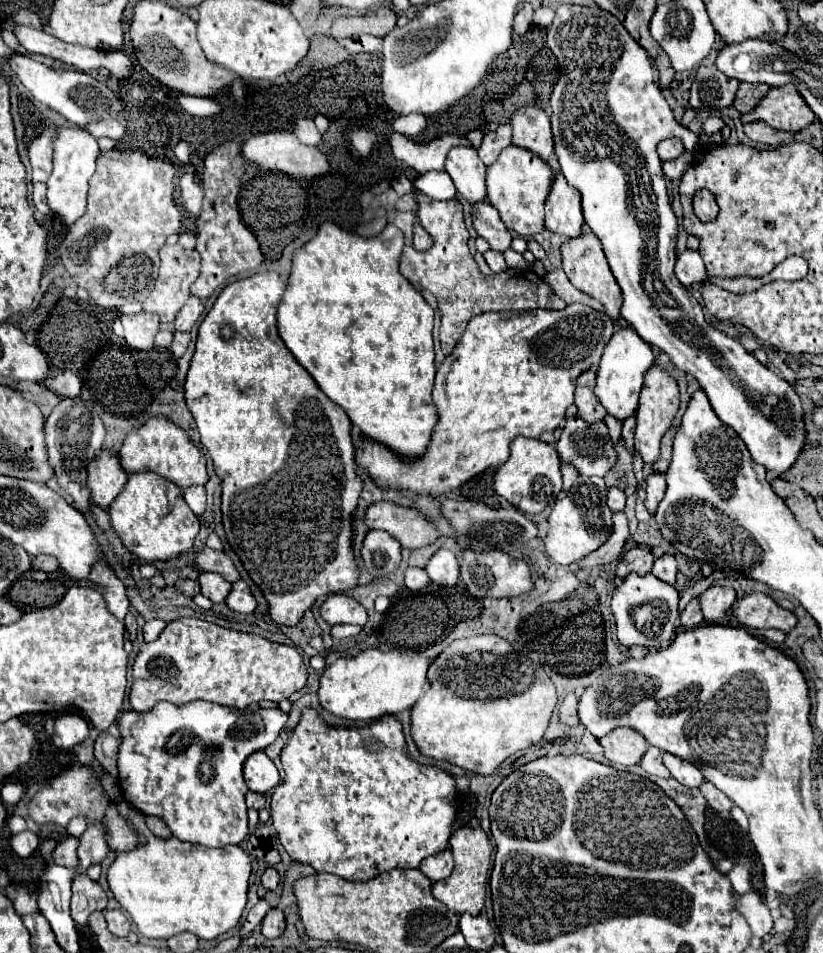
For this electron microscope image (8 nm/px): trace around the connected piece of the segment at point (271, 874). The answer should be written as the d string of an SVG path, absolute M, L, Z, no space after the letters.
M268 867L266 871L264 871L264 875L262 875L262 879L260 879L260 883L262 883L262 887L264 889L276 889L276 885L278 885L278 873L276 873L276 869L272 869L272 867Z

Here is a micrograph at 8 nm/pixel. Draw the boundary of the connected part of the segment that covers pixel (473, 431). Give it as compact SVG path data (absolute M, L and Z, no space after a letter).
M572 303L562 311L534 309L512 313L504 319L500 313L474 315L460 337L460 343L444 359L436 373L432 401L438 411L438 421L432 431L428 449L416 461L408 461L382 443L362 437L356 447L356 463L362 467L374 485L382 489L412 491L416 495L440 497L454 493L478 473L492 465L508 461L508 449L514 437L538 437L544 431L554 431L566 417L566 409L574 403L576 377L602 357L602 349L614 335L612 319L604 311L596 311L582 303Z

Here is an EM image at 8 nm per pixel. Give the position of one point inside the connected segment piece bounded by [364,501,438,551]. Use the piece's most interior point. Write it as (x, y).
(411, 529)

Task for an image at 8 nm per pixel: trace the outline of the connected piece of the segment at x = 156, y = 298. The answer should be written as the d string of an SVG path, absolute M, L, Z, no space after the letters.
M164 245L160 249L160 261L160 273L152 293L144 301L144 311L158 313L160 323L170 323L190 297L190 285L196 281L200 273L200 255L194 249L184 249L180 245Z

